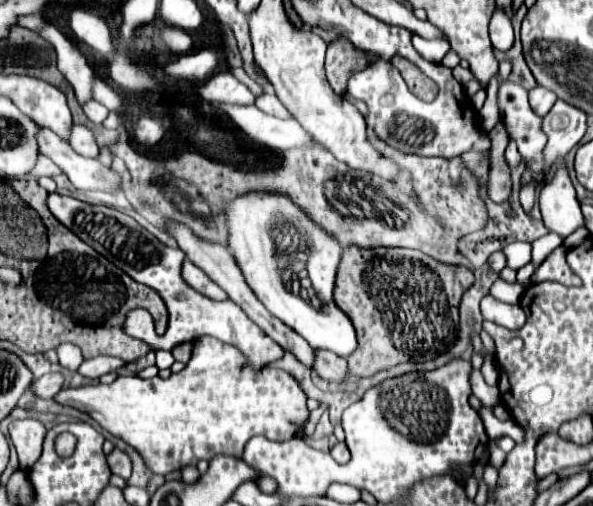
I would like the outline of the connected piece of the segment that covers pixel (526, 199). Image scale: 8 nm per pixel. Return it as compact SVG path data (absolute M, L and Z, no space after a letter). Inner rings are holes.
M528 183L528 185L524 185L522 187L522 191L520 191L520 203L522 203L522 207L526 209L526 211L530 211L532 209L532 205L534 205L534 201L536 201L536 187L538 183Z

